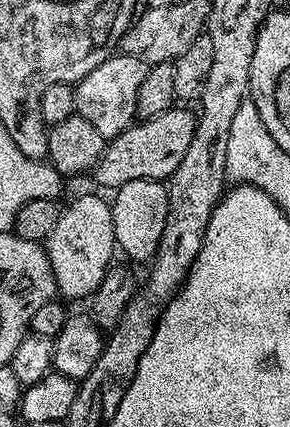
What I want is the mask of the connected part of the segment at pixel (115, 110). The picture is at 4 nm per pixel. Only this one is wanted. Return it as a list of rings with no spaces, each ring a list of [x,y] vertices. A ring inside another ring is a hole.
[[[112,53],[108,55],[93,73],[89,73],[79,83],[74,84],[75,114],[85,117],[105,141],[116,139],[137,119],[137,92],[145,77],[148,64],[133,55]]]

